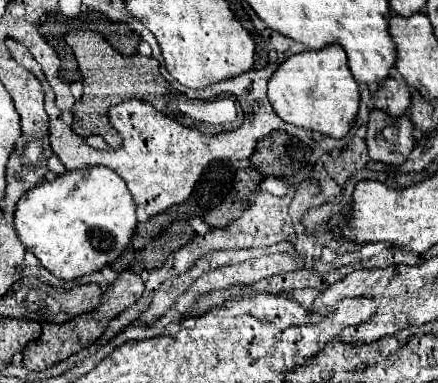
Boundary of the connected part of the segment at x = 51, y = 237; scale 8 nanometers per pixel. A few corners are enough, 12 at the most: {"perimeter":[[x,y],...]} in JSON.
{"perimeter":[[101,165],[17,203],[19,241],[57,279],[115,261],[137,227]]}

